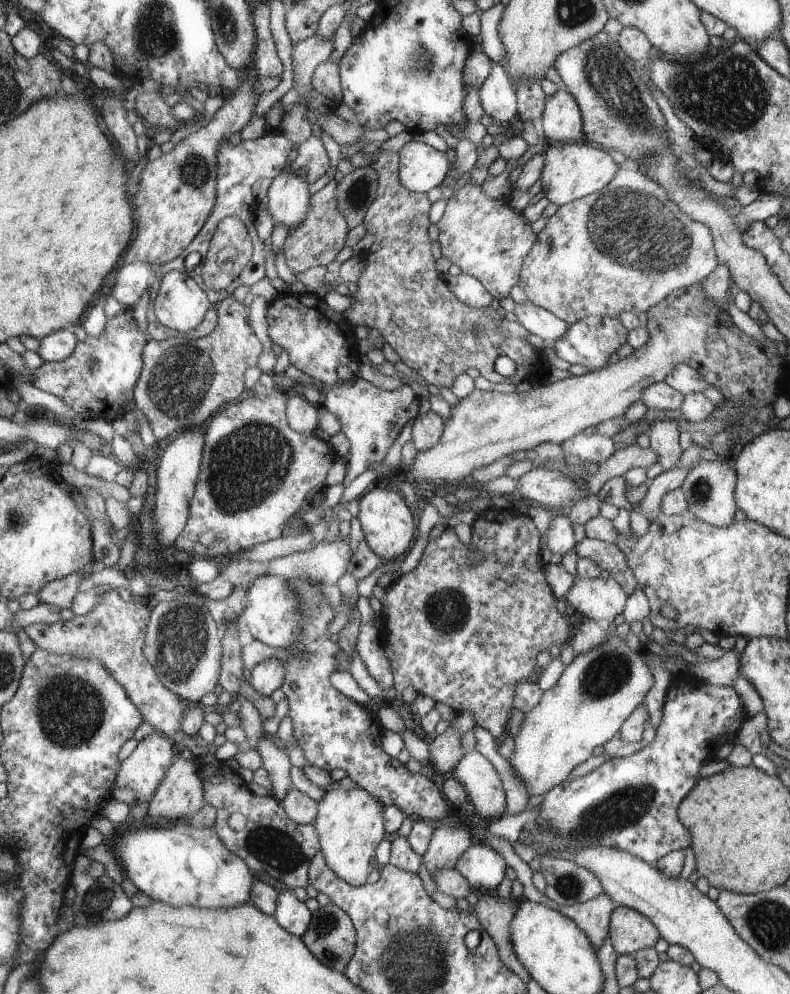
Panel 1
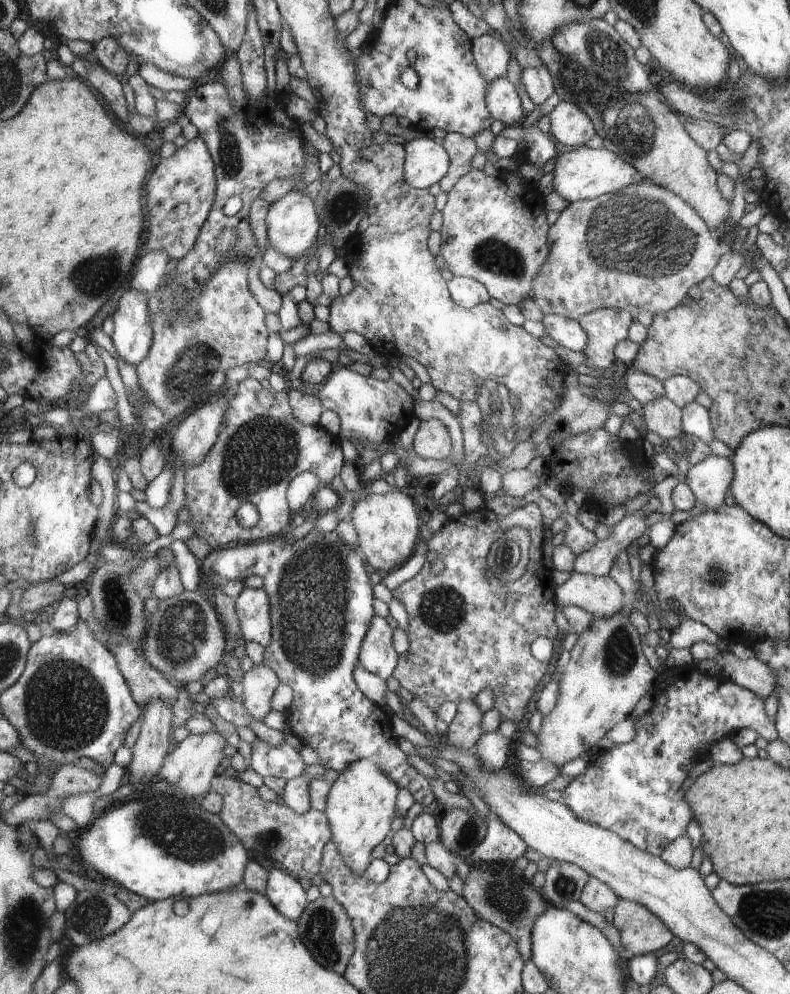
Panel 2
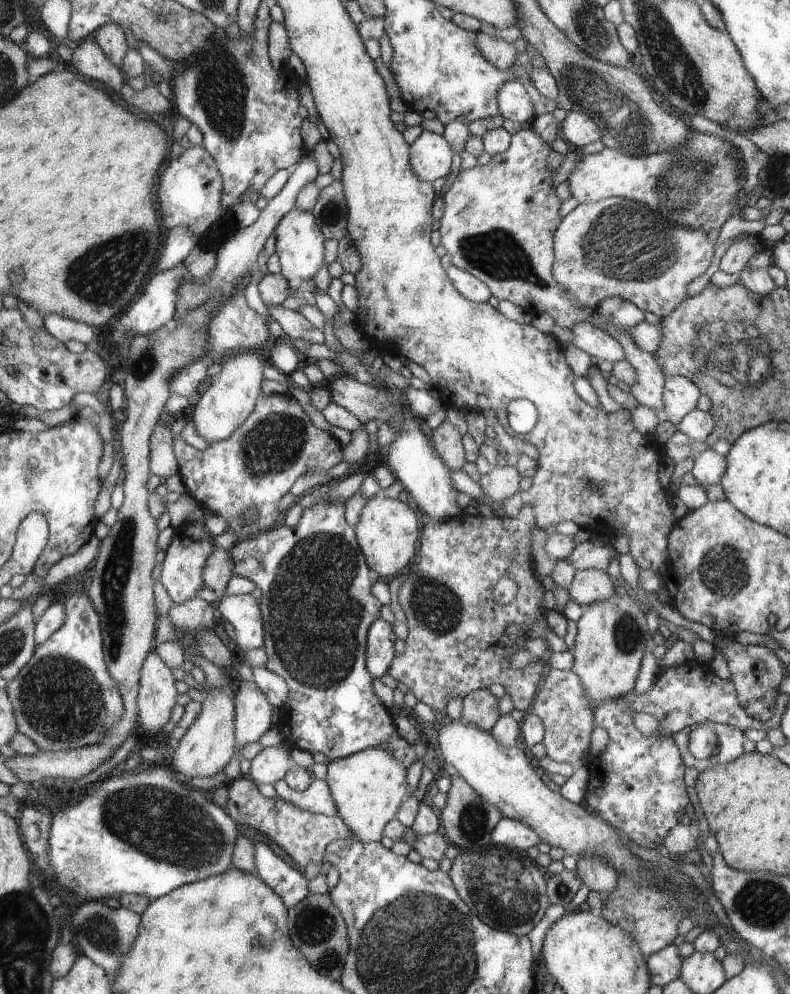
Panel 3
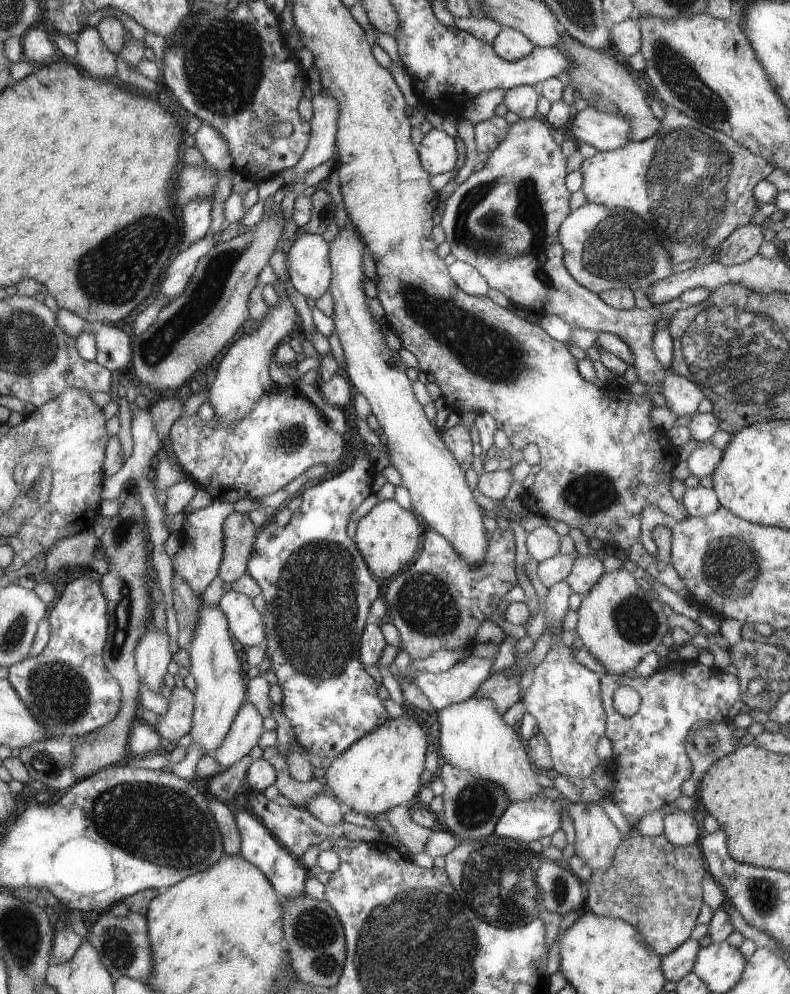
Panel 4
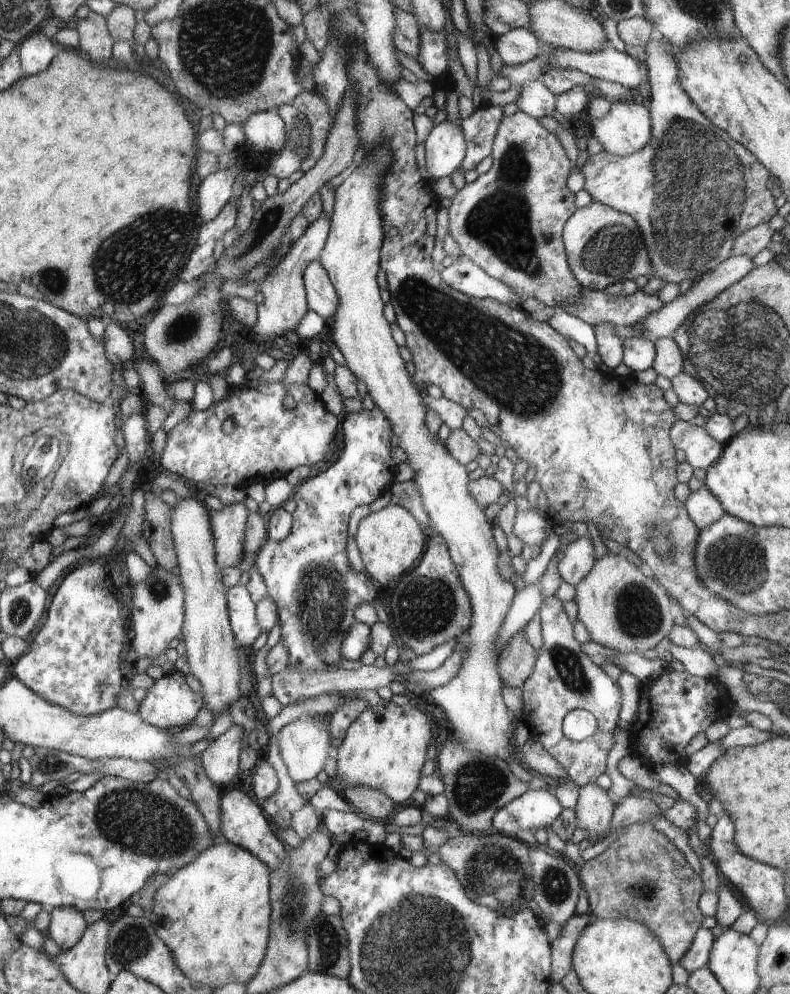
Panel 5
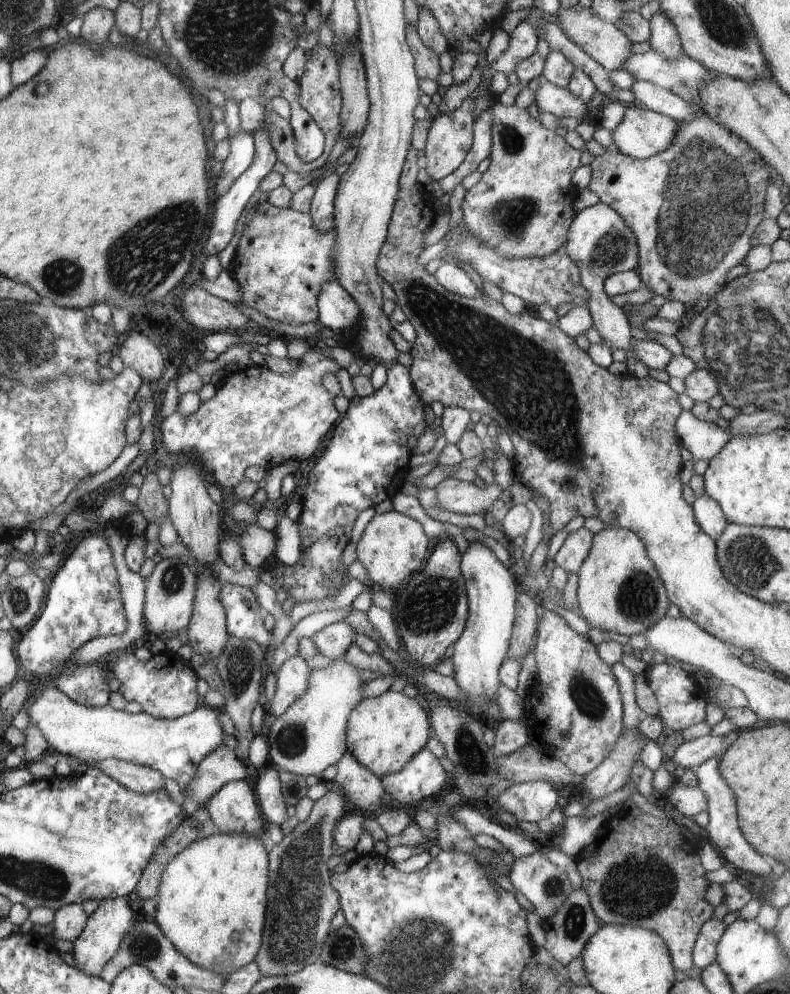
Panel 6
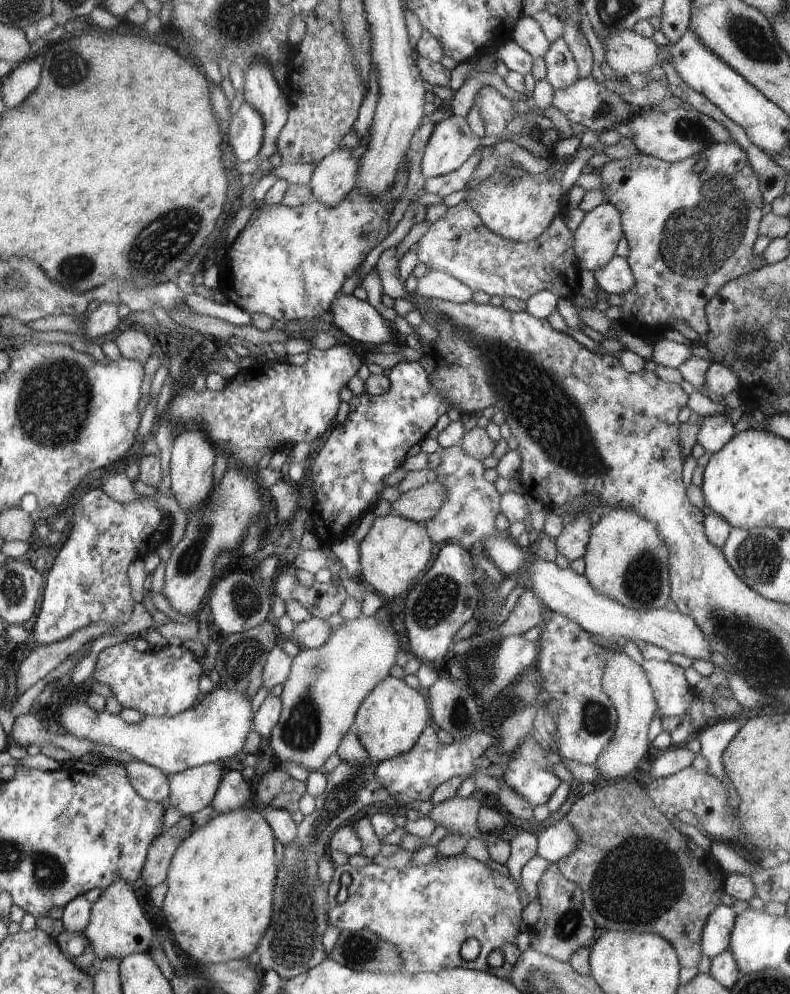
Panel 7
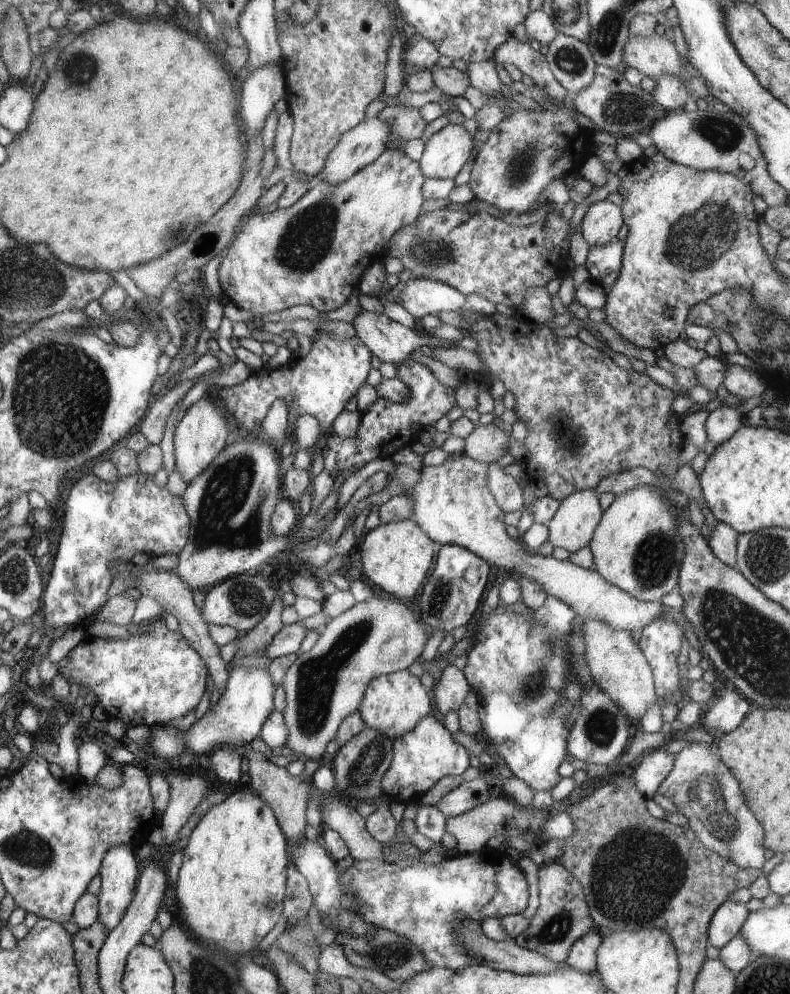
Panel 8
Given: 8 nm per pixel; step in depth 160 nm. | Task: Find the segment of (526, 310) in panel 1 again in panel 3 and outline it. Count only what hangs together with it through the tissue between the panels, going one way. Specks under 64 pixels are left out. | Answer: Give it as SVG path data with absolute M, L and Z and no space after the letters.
M590 321L574 323L570 330L573 334L571 343L592 358L602 358L612 363L626 360L624 347L619 340Z

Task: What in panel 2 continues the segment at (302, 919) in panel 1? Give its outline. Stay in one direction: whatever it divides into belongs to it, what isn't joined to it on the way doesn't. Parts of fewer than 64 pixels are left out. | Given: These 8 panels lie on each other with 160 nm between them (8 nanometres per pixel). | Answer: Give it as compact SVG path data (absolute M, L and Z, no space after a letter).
M280 867L268 873L266 897L287 919L295 923L301 918L307 901L307 891L299 880Z

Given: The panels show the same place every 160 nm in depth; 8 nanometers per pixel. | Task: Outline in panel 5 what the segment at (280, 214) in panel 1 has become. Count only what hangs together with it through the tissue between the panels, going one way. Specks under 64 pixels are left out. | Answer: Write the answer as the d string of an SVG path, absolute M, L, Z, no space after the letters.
M316 260L308 264L303 272L303 281L309 310L317 312L329 322L332 321L340 299L328 271L321 262Z

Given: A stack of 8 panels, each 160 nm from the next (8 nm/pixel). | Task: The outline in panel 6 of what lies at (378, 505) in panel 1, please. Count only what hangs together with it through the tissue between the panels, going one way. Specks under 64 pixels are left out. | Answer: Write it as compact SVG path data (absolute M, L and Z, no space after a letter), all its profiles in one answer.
M393 509L383 514L376 513L371 518L356 543L357 559L368 571L368 583L380 584L385 591L394 590L406 578L424 569L424 564L428 564L428 544L430 538L422 530L422 526L405 513Z

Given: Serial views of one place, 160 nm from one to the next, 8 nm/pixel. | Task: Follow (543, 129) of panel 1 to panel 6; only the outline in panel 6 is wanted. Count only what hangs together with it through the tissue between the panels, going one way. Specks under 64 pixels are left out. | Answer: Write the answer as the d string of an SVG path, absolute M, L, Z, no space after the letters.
M625 105L623 120L611 131L615 149L636 160L662 152L679 129L678 121L666 115Z

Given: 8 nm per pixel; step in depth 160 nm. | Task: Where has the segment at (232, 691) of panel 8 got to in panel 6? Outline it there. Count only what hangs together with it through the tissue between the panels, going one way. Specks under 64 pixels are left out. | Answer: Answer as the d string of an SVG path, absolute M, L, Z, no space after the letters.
M50 685L34 686L27 698L26 710L28 710L29 722L32 722L49 746L52 746L60 755L73 757L79 762L101 761L104 759L118 759L140 766L156 769L164 778L172 778L178 782L180 788L185 791L191 781L197 777L200 761L211 751L224 745L218 715L224 710L212 708L208 705L198 707L192 713L175 719L157 719L142 711L141 713L127 713L119 711L112 706L87 707L74 702L69 695Z

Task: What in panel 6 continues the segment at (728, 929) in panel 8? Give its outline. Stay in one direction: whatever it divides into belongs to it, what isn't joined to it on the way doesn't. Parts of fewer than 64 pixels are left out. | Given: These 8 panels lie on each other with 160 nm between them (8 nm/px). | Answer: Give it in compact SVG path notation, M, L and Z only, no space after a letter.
M708 919L699 930L695 945L693 946L693 966L706 968L715 962L717 944L724 934L726 925L722 920Z

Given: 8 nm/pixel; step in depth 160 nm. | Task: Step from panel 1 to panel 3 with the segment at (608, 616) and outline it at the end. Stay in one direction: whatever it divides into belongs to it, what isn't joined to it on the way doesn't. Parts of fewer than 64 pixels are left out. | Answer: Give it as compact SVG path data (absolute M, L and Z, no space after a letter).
M584 569L575 572L567 593L574 602L587 607L589 604L610 598L615 590L614 579L607 571Z

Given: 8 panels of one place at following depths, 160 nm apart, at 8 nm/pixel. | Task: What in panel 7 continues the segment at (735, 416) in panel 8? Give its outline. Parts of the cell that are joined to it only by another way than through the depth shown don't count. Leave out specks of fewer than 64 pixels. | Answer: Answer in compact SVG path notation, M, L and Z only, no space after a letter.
M723 413L704 417L700 423L697 444L710 454L719 452L736 435L734 425Z

